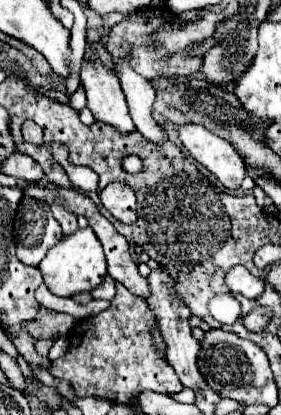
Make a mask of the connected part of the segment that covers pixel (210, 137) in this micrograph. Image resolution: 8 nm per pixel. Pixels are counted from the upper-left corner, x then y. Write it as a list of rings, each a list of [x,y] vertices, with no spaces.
[[[183,125],[179,129],[179,139],[195,161],[207,167],[227,189],[239,189],[245,179],[245,163],[233,145],[219,135],[209,133],[201,125]]]

